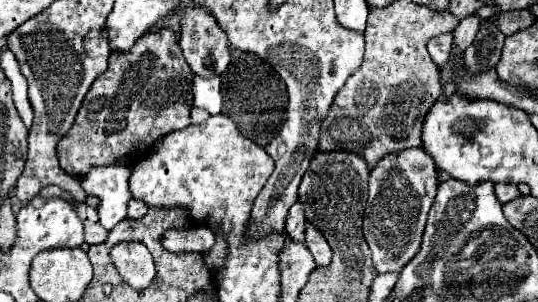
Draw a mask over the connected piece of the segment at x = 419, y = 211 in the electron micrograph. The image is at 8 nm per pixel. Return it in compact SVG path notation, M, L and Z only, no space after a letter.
M421 148L383 156L369 176L367 206L363 214L363 236L369 244L373 266L379 274L399 272L421 246L427 212L437 194L437 170Z

